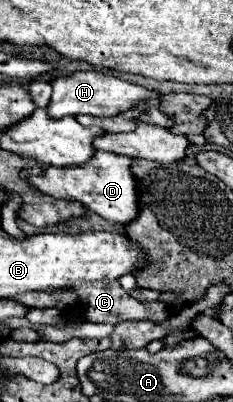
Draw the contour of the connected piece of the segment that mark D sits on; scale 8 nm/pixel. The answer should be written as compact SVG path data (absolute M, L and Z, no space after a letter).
M97 150L97 154L93 154L93 158L85 162L85 166L65 166L65 170L47 166L39 176L31 176L31 186L55 198L81 202L87 210L103 216L105 220L125 226L137 216L137 190L135 178L129 172L129 160L131 158Z

